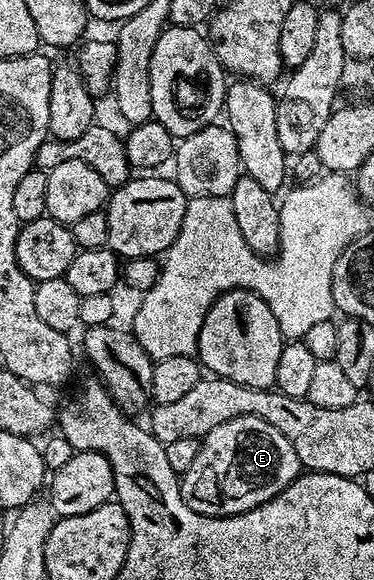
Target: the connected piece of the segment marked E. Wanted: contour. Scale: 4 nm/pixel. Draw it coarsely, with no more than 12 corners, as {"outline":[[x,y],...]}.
{"outline":[[238,416],[200,440],[180,493],[233,516],[302,474],[270,422]]}

